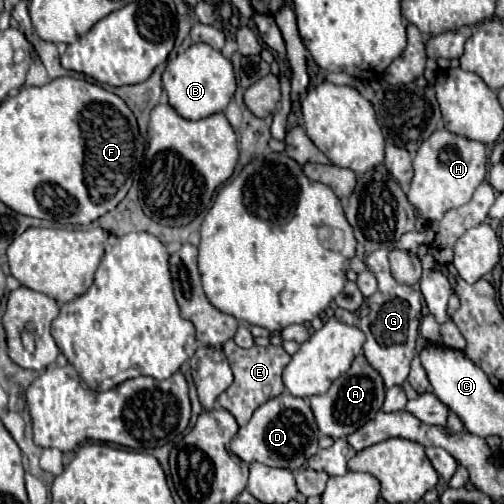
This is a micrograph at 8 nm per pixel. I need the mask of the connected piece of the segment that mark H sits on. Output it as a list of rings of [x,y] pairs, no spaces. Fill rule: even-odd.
[[[445,128],[435,130],[417,150],[413,158],[413,180],[407,192],[409,202],[427,220],[439,220],[447,210],[467,204],[475,188],[485,180],[487,174],[487,146],[465,136],[457,136]]]

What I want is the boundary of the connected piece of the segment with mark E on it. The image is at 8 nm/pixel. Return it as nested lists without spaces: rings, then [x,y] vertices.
[[[233,340],[225,342],[223,344],[223,350],[225,350],[225,356],[229,360],[229,366],[233,370],[233,384],[217,398],[217,402],[229,410],[237,424],[243,426],[249,422],[251,414],[255,412],[257,406],[261,406],[263,402],[267,402],[269,398],[275,398],[283,392],[283,380],[281,380],[281,374],[283,374],[283,368],[289,364],[291,356],[283,350],[283,346],[251,346],[247,350],[239,348]]]

